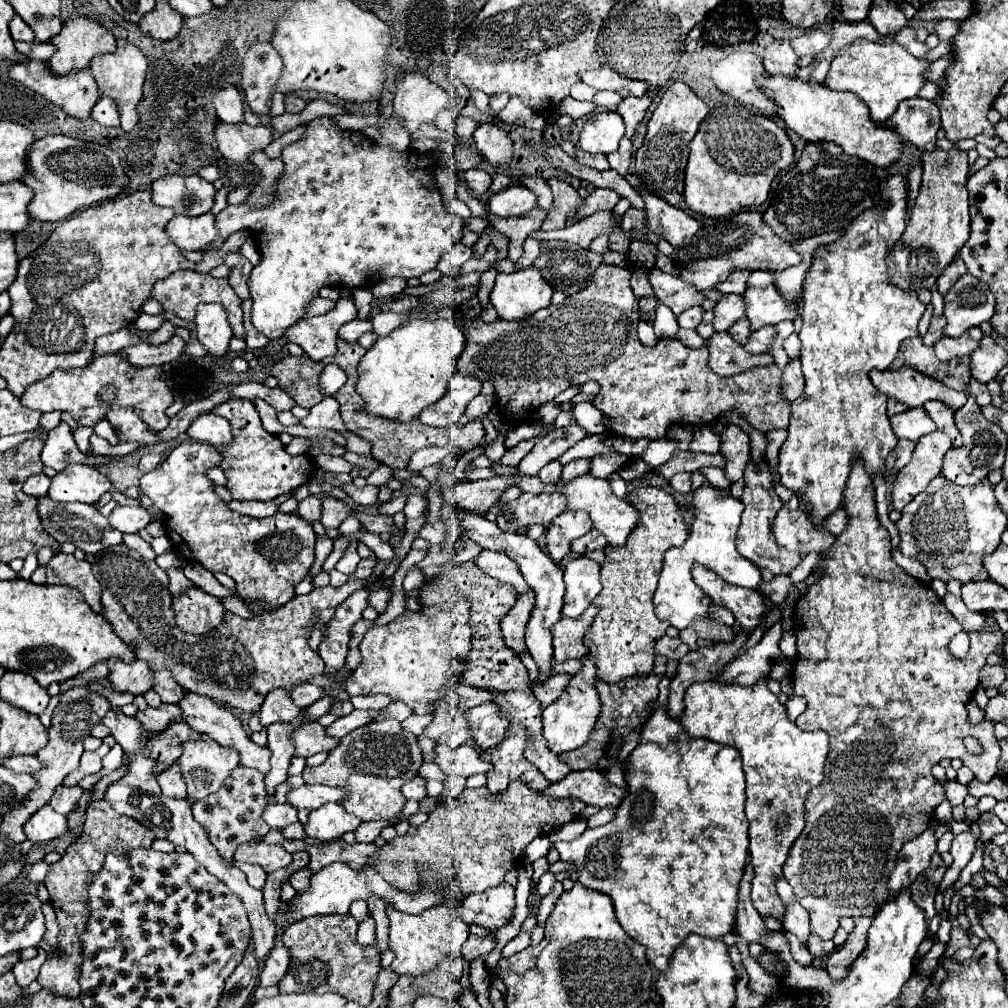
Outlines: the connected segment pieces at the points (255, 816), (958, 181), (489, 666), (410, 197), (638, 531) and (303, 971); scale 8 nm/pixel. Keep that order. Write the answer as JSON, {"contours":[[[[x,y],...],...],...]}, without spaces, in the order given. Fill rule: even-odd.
{"contours":[[[[238,766],[230,778],[226,778],[226,784],[206,796],[204,800],[194,802],[194,818],[200,822],[210,836],[210,842],[216,846],[220,856],[226,862],[232,862],[232,856],[236,848],[256,836],[266,836],[268,834],[268,824],[262,820],[262,812],[268,804],[266,798],[266,786],[264,786],[264,774],[254,768]]],[[[956,146],[952,150],[936,148],[922,154],[922,166],[922,186],[914,202],[906,232],[888,254],[888,272],[892,274],[892,282],[904,290],[918,290],[920,286],[932,288],[942,270],[954,260],[970,236],[966,190],[970,164],[966,152],[958,150]]],[[[474,562],[454,564],[446,566],[440,576],[424,582],[420,588],[418,600],[422,606],[436,606],[444,602],[458,602],[462,598],[470,600],[470,626],[472,626],[472,648],[468,656],[462,662],[460,682],[478,690],[492,692],[492,700],[500,706],[500,714],[508,718],[510,724],[522,724],[526,728],[526,748],[524,758],[534,764],[550,782],[562,780],[570,770],[568,766],[548,750],[544,736],[542,736],[542,706],[536,700],[532,692],[532,682],[528,678],[528,670],[518,658],[518,654],[506,646],[502,632],[500,632],[500,620],[506,616],[506,612],[512,608],[512,604],[518,598],[518,592],[514,586],[500,582],[488,574],[484,574]]],[[[322,116],[322,118],[316,118],[316,120],[312,120],[312,122],[306,124],[304,138],[300,138],[298,142],[282,148],[282,162],[284,162],[284,174],[282,174],[284,178],[280,178],[280,182],[278,182],[280,186],[278,186],[278,192],[276,192],[276,200],[270,206],[262,208],[262,210],[252,210],[246,204],[226,206],[222,212],[216,214],[216,228],[220,230],[220,238],[216,238],[216,242],[212,246],[208,246],[208,250],[220,248],[230,234],[234,234],[238,230],[244,230],[244,228],[252,232],[252,238],[254,238],[254,242],[256,242],[256,246],[258,246],[258,250],[262,254],[260,266],[256,266],[252,270],[250,280],[248,280],[250,296],[254,300],[252,322],[258,328],[258,332],[262,332],[268,338],[280,338],[288,326],[292,326],[294,322],[298,322],[306,314],[310,302],[318,296],[320,288],[324,288],[324,286],[332,286],[332,288],[340,288],[340,290],[344,290],[344,288],[352,290],[354,286],[356,288],[372,288],[378,282],[382,282],[386,278],[392,278],[392,276],[402,276],[402,278],[422,276],[424,272],[434,270],[438,266],[438,260],[452,248],[454,242],[458,242],[462,238],[464,222],[456,220],[456,234],[451,234],[450,230],[452,230],[452,224],[454,224],[454,216],[444,210],[441,202],[441,192],[435,180],[436,170],[442,168],[442,150],[440,148],[436,148],[432,152],[426,152],[426,154],[418,154],[416,150],[396,152],[396,150],[392,150],[388,146],[380,146],[378,142],[374,142],[368,136],[364,136],[362,132],[342,130],[342,128],[336,126],[336,122],[332,118]]],[[[636,486],[628,494],[630,504],[638,510],[640,518],[624,546],[606,546],[606,560],[600,566],[602,592],[592,600],[598,606],[596,620],[584,636],[584,644],[598,668],[598,680],[614,684],[628,676],[648,674],[654,664],[654,646],[666,634],[668,622],[662,622],[654,614],[652,592],[658,586],[658,574],[664,552],[672,546],[680,546],[688,538],[688,526],[680,514],[676,500],[662,488]]],[[[350,914],[336,916],[312,916],[294,922],[282,934],[282,942],[290,952],[290,966],[286,976],[278,982],[282,994],[334,992],[346,1000],[368,1006],[372,1002],[372,990],[380,972],[380,952],[376,946],[360,946],[356,942],[358,922]],[[312,936],[316,940],[312,942]]]]}

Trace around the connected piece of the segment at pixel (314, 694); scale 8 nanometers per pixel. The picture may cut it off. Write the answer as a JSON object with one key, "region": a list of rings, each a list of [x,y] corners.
{"region":[[[300,684],[300,686],[292,688],[292,702],[296,702],[296,706],[300,706],[300,708],[310,706],[312,702],[320,700],[322,696],[324,696],[324,690],[318,686],[312,686],[312,684]]]}

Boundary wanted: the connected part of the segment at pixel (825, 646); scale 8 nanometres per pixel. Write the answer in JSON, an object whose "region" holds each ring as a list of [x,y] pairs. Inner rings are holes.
{"region":[[[854,464],[852,466],[852,474],[848,478],[848,486],[844,492],[844,510],[848,514],[848,524],[846,530],[842,534],[836,536],[836,542],[820,552],[822,560],[812,572],[820,570],[820,578],[808,586],[808,592],[802,594],[794,606],[794,634],[798,638],[798,660],[794,662],[794,672],[792,672],[792,684],[794,684],[794,694],[802,696],[808,700],[808,708],[798,716],[796,726],[800,730],[824,730],[830,736],[830,750],[828,750],[828,758],[826,758],[826,768],[824,768],[824,780],[816,790],[808,792],[806,798],[806,826],[802,830],[802,834],[796,838],[796,842],[792,844],[792,850],[788,854],[788,862],[784,864],[784,878],[790,882],[790,886],[794,888],[794,896],[796,900],[808,910],[810,914],[810,934],[816,934],[820,940],[830,940],[840,924],[840,918],[844,918],[846,914],[850,918],[856,916],[874,916],[878,912],[878,906],[886,900],[888,896],[888,874],[894,870],[896,864],[896,856],[900,852],[900,848],[904,846],[904,842],[916,838],[916,834],[922,834],[930,822],[932,822],[932,814],[936,810],[936,806],[942,802],[942,788],[936,782],[936,778],[932,776],[932,766],[936,762],[940,762],[942,758],[960,758],[963,764],[971,767],[974,773],[974,778],[980,782],[990,782],[996,774],[998,774],[998,758],[1000,758],[1000,746],[994,734],[994,722],[980,722],[980,724],[970,724],[968,722],[968,712],[966,712],[966,704],[972,698],[972,692],[978,686],[978,676],[980,676],[980,668],[986,664],[988,654],[996,652],[1002,644],[1004,644],[1004,632],[1000,630],[1000,626],[996,624],[996,620],[992,618],[992,614],[984,614],[986,616],[986,624],[984,628],[980,628],[978,632],[970,632],[970,652],[966,654],[966,658],[954,658],[948,650],[948,642],[952,640],[952,636],[956,636],[962,626],[958,626],[958,620],[946,610],[946,606],[942,604],[942,600],[932,592],[932,588],[928,584],[918,582],[916,578],[908,576],[898,564],[894,564],[892,560],[892,546],[890,546],[890,536],[886,532],[886,528],[882,528],[882,524],[878,522],[876,516],[876,502],[874,502],[874,484],[870,474],[864,470],[864,466]],[[964,736],[974,736],[982,742],[984,752],[980,756],[972,756],[966,752],[963,740]]]}

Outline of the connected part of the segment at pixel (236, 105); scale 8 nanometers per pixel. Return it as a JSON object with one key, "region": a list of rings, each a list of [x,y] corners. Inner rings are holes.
{"region":[[[234,86],[220,88],[214,94],[212,104],[222,122],[244,122],[244,100]]]}

